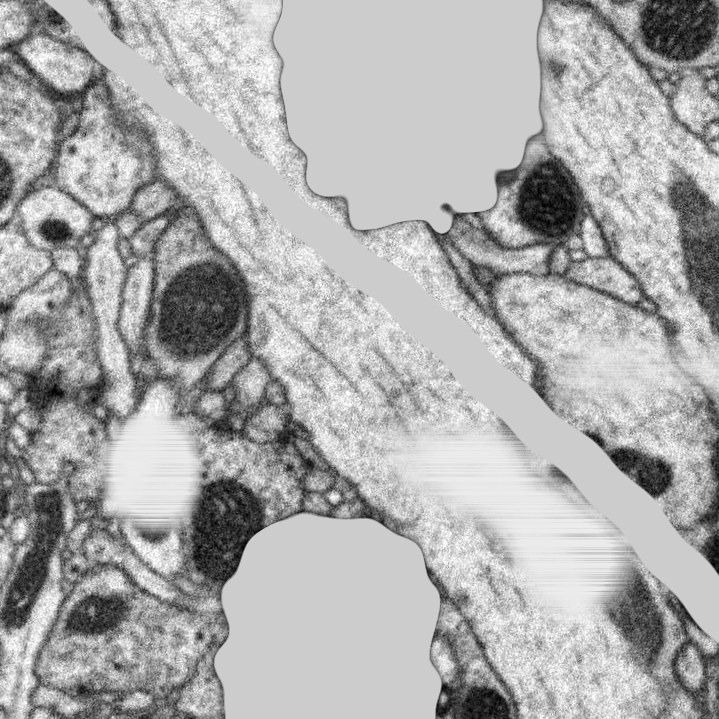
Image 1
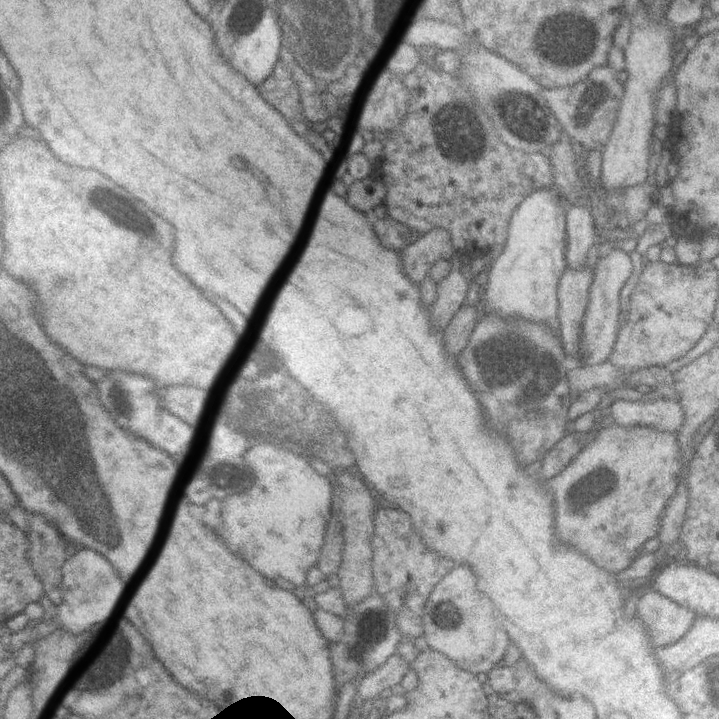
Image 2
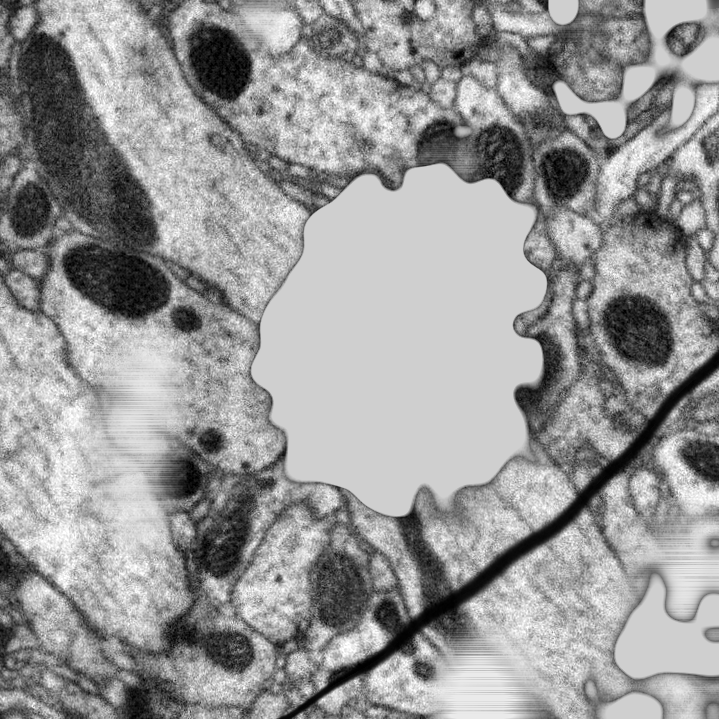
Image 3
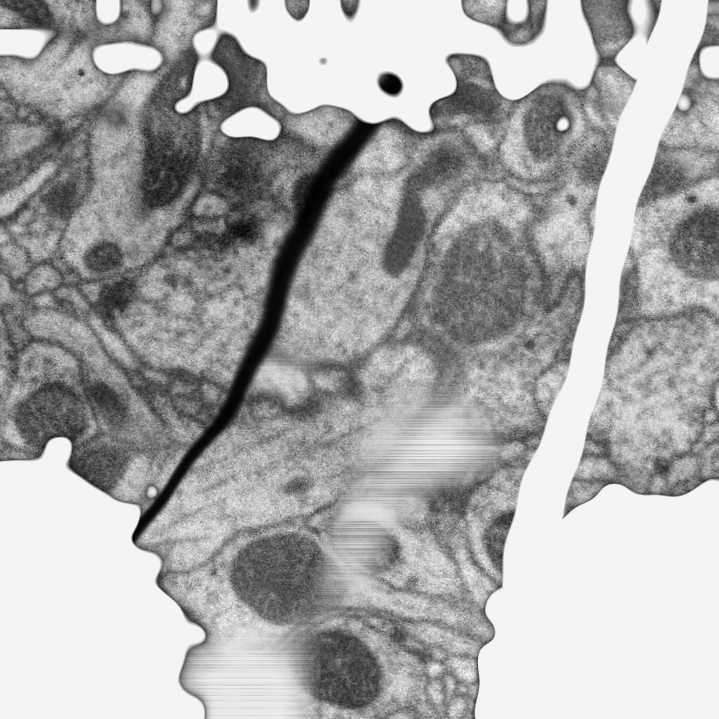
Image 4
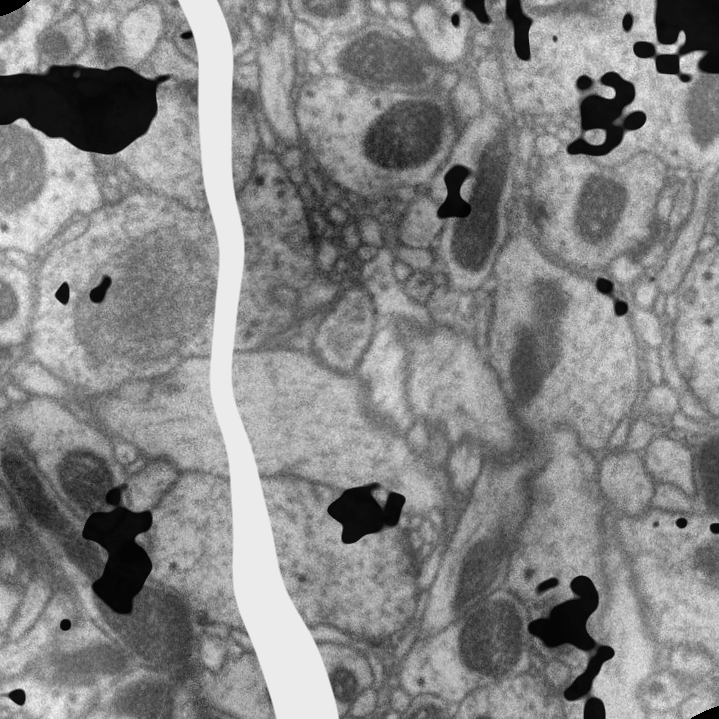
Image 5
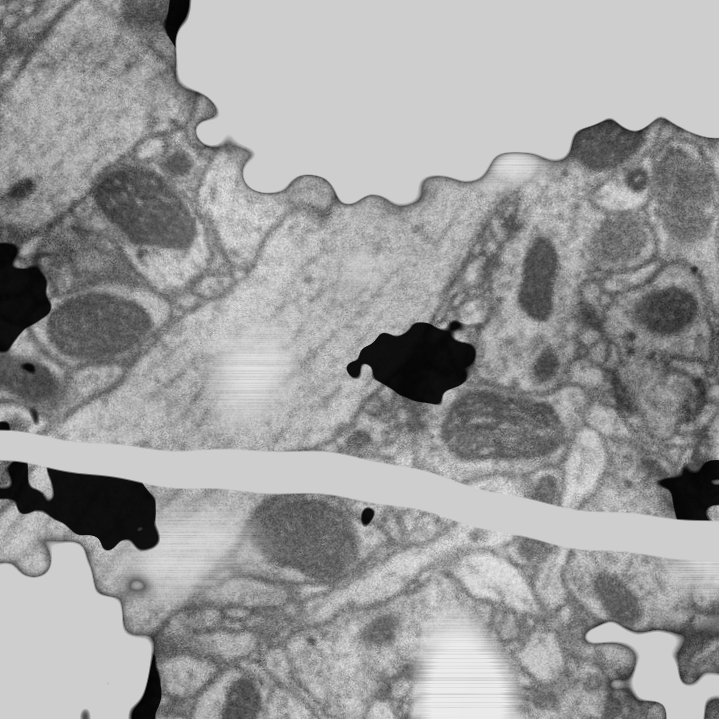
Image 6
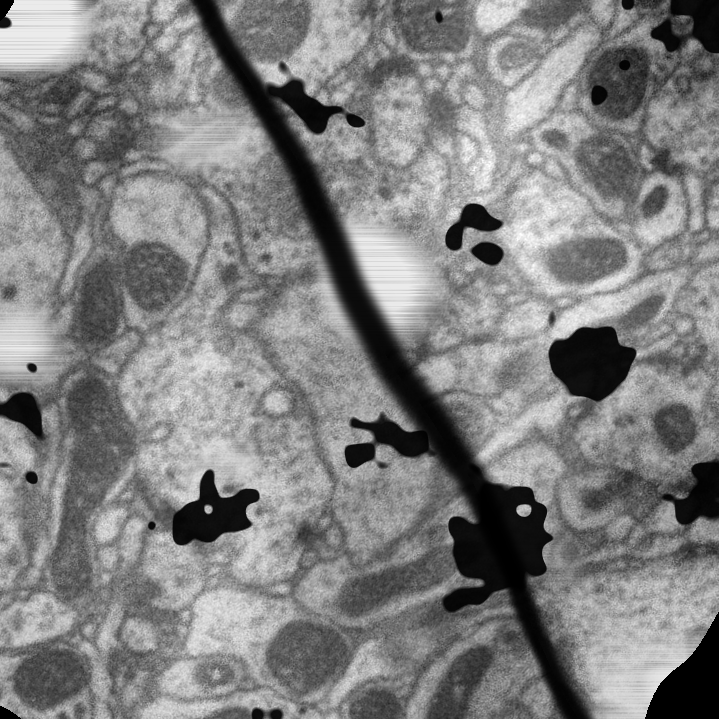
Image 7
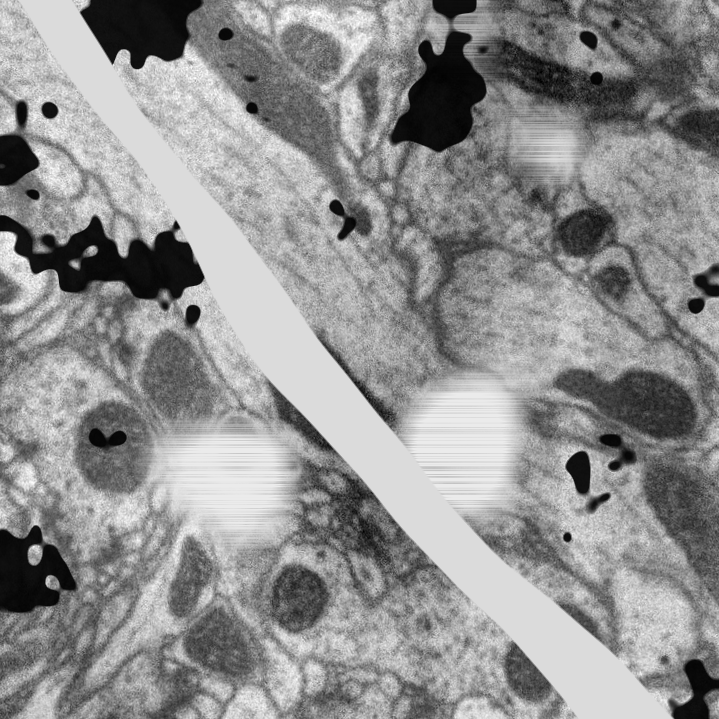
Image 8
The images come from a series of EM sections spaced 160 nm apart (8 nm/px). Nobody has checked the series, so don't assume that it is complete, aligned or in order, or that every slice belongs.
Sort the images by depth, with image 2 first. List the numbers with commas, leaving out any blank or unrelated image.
2, 1, 6, 3, 8, 4, 5, 7

